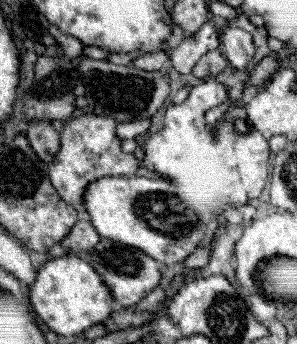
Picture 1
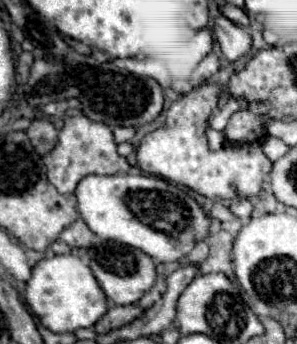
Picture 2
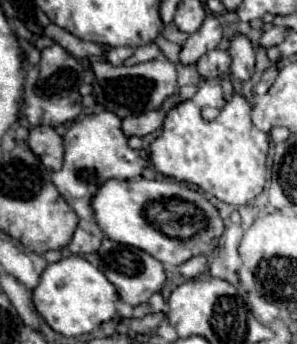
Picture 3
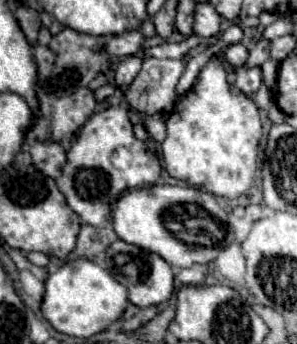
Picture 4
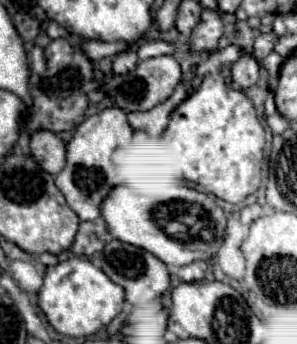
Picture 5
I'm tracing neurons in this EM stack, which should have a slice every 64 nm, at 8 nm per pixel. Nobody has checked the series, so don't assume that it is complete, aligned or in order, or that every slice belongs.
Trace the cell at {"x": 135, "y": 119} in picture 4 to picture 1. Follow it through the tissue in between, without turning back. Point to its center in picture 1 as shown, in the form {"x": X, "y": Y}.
{"x": 125, "y": 131}

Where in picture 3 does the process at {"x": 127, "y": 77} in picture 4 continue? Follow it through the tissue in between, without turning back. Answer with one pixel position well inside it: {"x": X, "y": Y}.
{"x": 117, "y": 56}

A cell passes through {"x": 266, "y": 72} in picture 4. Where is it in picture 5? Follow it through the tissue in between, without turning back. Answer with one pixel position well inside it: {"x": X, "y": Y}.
{"x": 273, "y": 62}

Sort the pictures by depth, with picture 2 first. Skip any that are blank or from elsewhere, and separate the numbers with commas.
2, 1, 3, 5, 4

